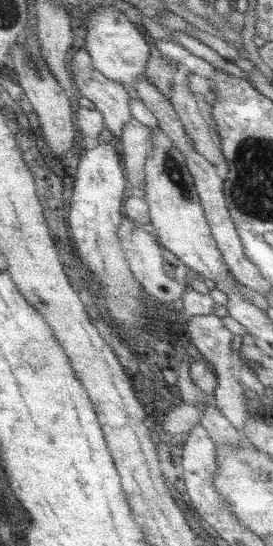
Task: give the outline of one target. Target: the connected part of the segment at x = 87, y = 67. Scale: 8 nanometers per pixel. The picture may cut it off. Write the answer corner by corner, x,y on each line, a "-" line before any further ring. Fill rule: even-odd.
80,47
68,64
70,74
74,76
74,85
81,97
87,97
103,115
106,135
120,139
124,125
131,117
131,97
121,83
108,79
94,69
91,58

